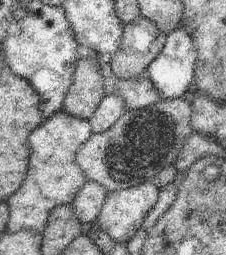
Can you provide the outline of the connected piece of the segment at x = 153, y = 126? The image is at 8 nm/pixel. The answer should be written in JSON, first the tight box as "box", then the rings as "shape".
{"box":[75,97,192,191],"shape":[[[183,97],[157,101],[152,105],[134,111],[125,111],[125,114],[104,133],[93,133],[85,144],[77,150],[75,155],[76,165],[82,170],[87,181],[95,181],[104,186],[108,191],[124,191],[137,187],[146,182],[154,182],[156,176],[168,166],[176,162],[179,150],[183,148],[187,139],[191,136],[192,108],[191,103]]]}

